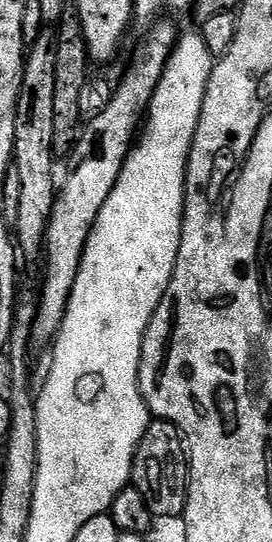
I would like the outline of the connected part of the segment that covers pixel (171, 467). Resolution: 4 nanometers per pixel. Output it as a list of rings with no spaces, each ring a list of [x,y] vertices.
[[[165,421],[151,422],[140,445],[134,450],[132,486],[159,520],[186,514],[186,494],[190,492],[190,457],[181,429]]]

